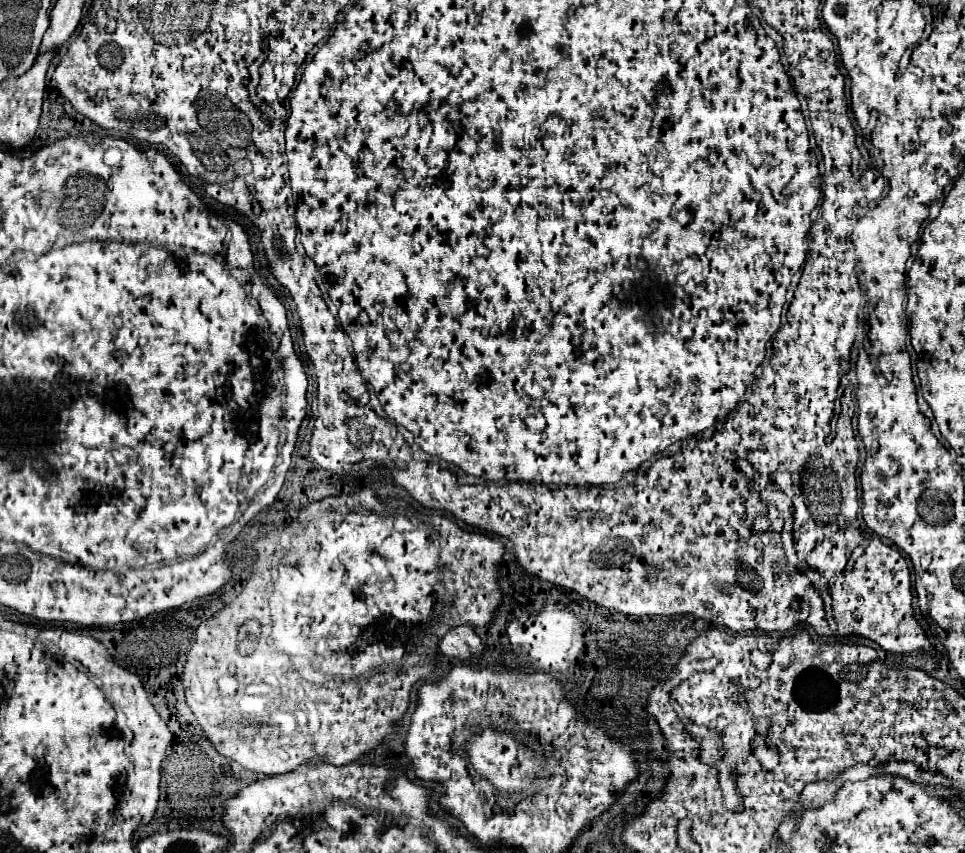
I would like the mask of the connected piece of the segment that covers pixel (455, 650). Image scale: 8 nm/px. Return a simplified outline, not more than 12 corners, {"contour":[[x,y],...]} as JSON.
{"contour":[[470,625],[450,629],[440,639],[446,657],[478,663],[484,651]]}

